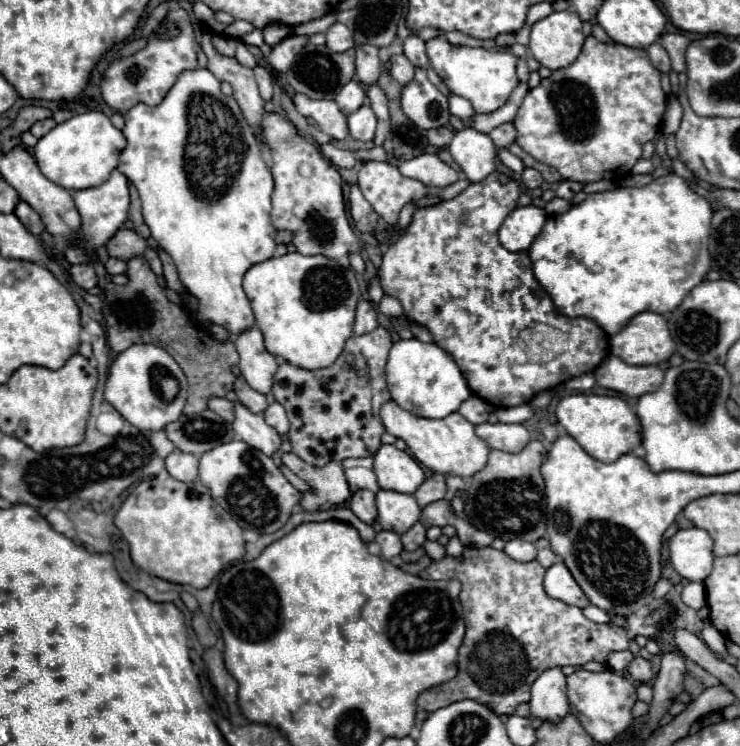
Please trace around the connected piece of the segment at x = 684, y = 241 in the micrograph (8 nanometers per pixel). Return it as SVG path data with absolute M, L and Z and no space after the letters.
M675 173L665 175L665 177L657 177L657 179L653 179L645 187L619 187L619 189L605 191L605 193L591 193L591 195L587 195L587 199L583 203L573 205L567 213L551 215L545 221L541 233L535 237L533 245L529 247L529 257L531 257L531 263L533 263L535 279L539 279L539 285L553 299L553 303L555 303L555 307L557 307L557 311L561 315L591 319L591 321L599 323L599 327L603 327L603 331L607 335L615 335L639 311L655 311L655 313L669 313L669 311L673 311L683 301L683 297L703 279L705 271L701 269L697 259L701 257L701 253L705 253L705 243L707 243L709 231L711 231L711 215L713 215L711 203L705 197L697 195L695 191L691 191L689 185L679 175L675 175Z

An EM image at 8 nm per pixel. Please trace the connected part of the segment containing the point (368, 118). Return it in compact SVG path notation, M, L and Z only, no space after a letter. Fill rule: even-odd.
M361 107L359 111L351 113L347 117L349 123L349 133L357 141L371 141L375 137L375 127L377 127L377 117L371 111L371 107Z

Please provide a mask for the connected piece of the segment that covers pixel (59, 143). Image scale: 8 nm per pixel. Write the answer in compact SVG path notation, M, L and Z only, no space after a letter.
M87 111L53 127L39 139L33 153L41 173L49 181L59 183L63 189L79 191L103 183L103 179L117 169L119 151L123 151L123 147L127 147L127 139L123 139L123 133L111 125L109 117L101 111Z

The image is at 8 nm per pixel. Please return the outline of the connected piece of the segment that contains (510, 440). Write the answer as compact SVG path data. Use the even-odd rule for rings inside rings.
M481 423L475 427L475 433L491 449L499 449L499 451L507 451L507 453L519 453L531 441L531 435L523 425Z

